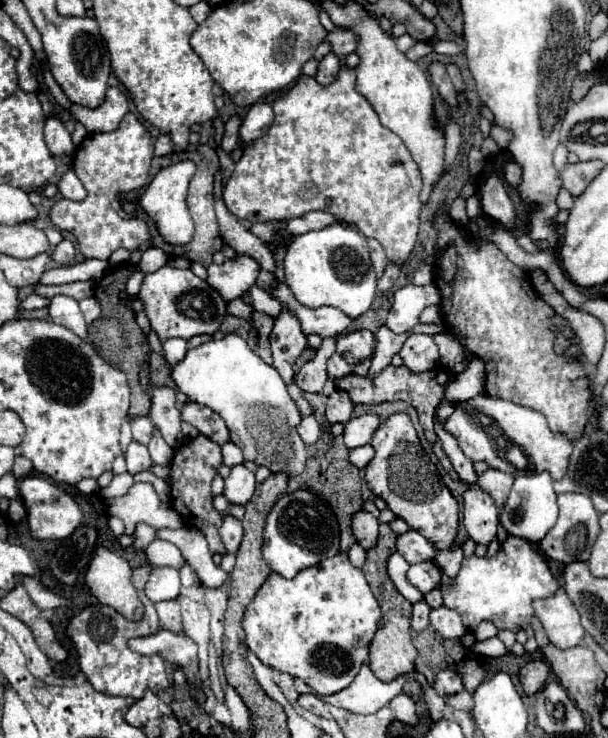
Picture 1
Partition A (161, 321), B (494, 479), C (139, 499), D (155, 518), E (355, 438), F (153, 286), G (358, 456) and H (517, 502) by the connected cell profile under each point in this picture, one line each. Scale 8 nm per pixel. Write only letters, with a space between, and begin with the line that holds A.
A F
B
C D
E
G
H

